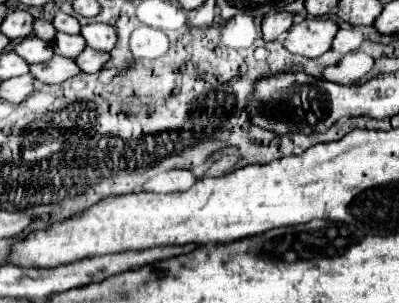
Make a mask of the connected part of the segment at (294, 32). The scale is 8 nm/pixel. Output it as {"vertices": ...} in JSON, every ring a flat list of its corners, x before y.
{"vertices":[[310,16,288,30,284,48,290,50,292,54,318,58,332,48,332,40,336,32,338,32,338,24,334,20,322,20,322,18]]}

